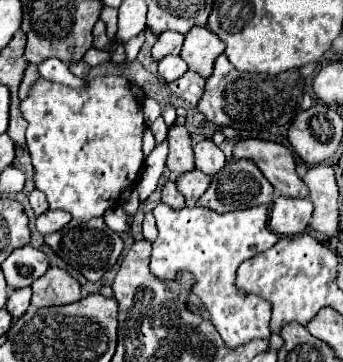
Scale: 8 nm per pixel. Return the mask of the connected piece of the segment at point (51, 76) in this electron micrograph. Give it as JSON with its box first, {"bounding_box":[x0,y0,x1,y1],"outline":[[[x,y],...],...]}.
{"bounding_box":[37,59,85,87],"outline":[[[47,59],[47,61],[41,61],[37,65],[39,69],[39,75],[49,79],[49,81],[55,81],[55,83],[63,83],[63,85],[69,85],[69,87],[83,87],[85,81],[75,77],[67,65],[63,65],[63,61],[59,59]]]}

